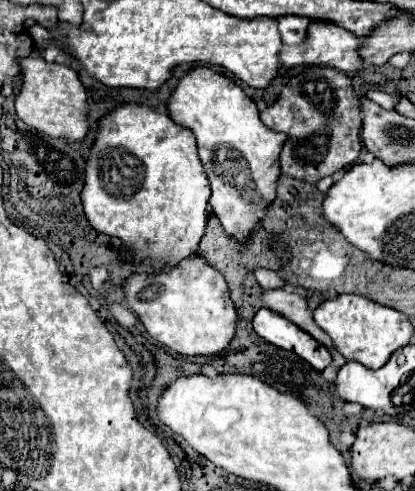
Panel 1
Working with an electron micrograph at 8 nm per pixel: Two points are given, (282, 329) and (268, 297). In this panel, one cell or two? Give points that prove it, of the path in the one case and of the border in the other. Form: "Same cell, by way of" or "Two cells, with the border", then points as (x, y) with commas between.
Two cells, with the border (263, 307), (286, 317), (290, 322), (299, 326), (304, 332), (310, 334), (312, 338), (315, 338), (320, 344), (323, 344), (331, 351)

